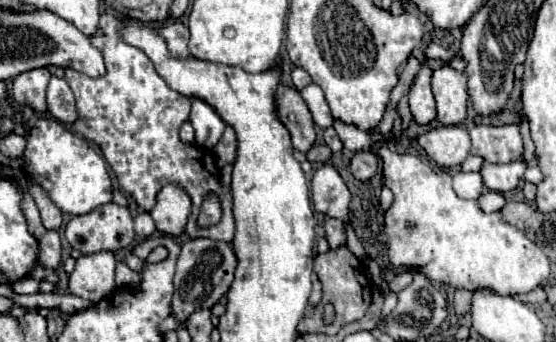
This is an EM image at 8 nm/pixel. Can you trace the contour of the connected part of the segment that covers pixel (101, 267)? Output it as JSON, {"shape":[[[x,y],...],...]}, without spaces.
{"shape":[[[111,251],[81,255],[75,271],[69,275],[69,293],[99,303],[99,299],[107,297],[117,287],[115,265],[117,257]]]}

